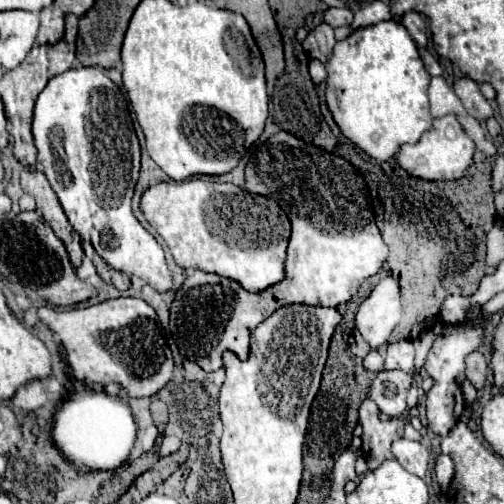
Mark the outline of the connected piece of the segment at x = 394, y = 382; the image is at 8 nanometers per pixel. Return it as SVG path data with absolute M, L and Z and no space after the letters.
M380 371L370 387L370 399L388 417L398 417L406 411L406 395L412 377L404 371Z

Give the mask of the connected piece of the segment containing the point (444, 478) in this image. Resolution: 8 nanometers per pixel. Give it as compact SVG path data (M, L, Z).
M445 454L439 455L436 460L435 472L442 491L446 491L446 487L450 485L450 481L454 477L454 463L450 456Z

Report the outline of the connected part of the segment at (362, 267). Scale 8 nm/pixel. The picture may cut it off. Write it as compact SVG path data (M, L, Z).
M292 211L290 223L292 235L284 261L284 279L280 283L258 293L248 293L236 285L236 281L220 275L194 271L186 277L170 305L170 331L186 359L198 363L204 371L220 369L224 351L234 351L240 359L248 359L250 331L276 309L290 303L338 307L350 301L358 293L362 281L376 275L388 257L388 247L376 223L368 223L368 227L356 231L356 235L320 231L320 227L312 227L312 223L308 223L304 215L296 215L296 211Z

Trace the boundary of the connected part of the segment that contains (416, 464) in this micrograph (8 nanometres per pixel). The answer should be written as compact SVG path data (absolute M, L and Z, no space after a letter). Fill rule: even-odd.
M402 437L396 443L392 443L392 453L394 453L394 457L398 459L398 463L408 473L414 473L418 477L424 477L426 475L430 453L418 441L410 441L410 439L404 439Z

